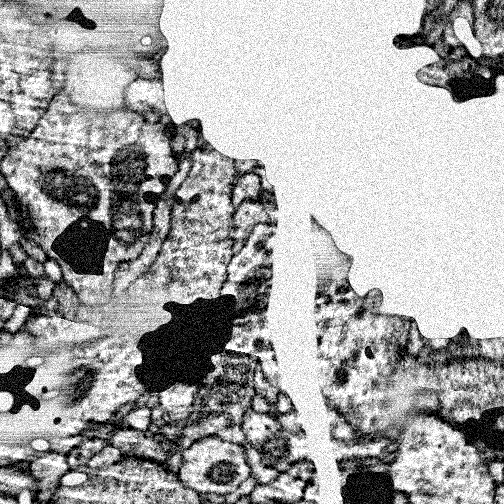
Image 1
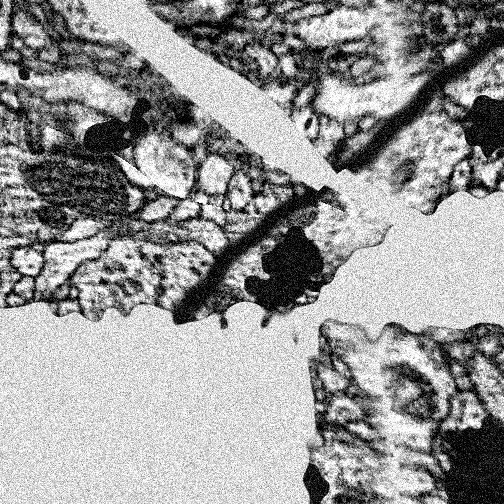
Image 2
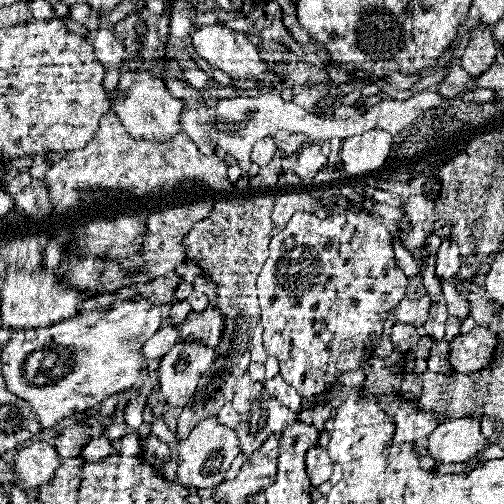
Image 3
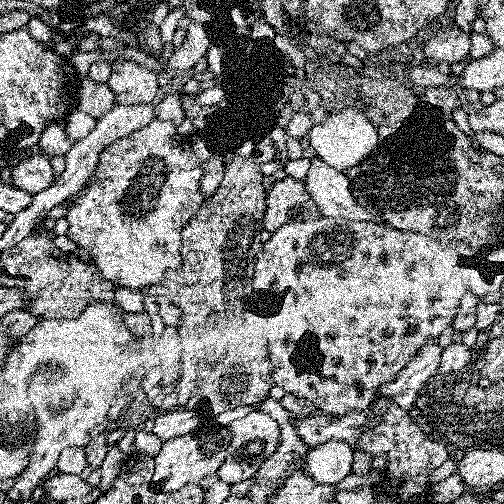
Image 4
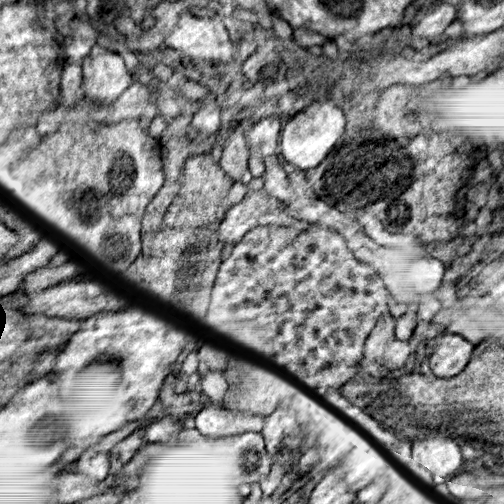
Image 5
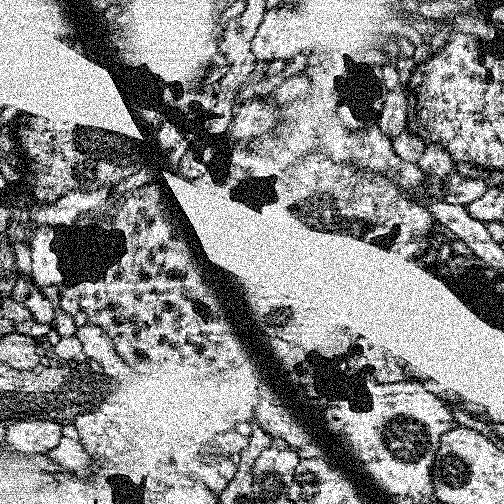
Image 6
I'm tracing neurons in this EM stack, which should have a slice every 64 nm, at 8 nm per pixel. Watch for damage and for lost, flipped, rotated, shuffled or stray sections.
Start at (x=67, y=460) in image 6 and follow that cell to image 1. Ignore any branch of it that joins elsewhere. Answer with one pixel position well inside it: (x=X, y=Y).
(x=503, y=498)

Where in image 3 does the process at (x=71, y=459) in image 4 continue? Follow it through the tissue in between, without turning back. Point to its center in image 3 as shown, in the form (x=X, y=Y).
(x=35, y=465)

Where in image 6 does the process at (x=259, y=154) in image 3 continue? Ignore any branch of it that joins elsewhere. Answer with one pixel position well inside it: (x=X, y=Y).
(x=253, y=117)

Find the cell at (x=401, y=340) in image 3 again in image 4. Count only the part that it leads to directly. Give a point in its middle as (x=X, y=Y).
(x=456, y=357)

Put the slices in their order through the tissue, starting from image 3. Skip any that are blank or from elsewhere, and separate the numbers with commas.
3, 1, 2, 5, 6, 4

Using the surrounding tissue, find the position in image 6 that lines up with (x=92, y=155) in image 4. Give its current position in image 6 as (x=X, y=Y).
(x=392, y=178)

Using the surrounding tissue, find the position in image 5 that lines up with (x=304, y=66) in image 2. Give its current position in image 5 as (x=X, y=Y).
(x=214, y=72)

